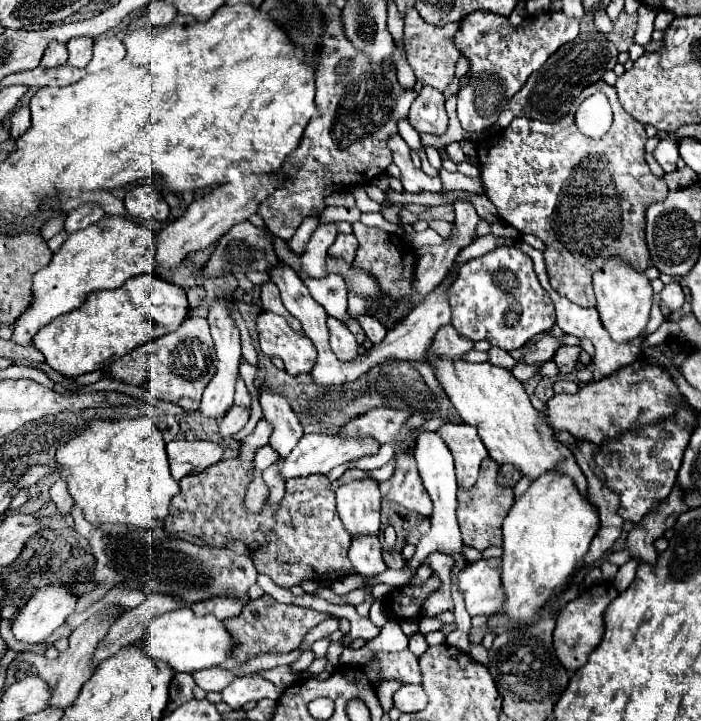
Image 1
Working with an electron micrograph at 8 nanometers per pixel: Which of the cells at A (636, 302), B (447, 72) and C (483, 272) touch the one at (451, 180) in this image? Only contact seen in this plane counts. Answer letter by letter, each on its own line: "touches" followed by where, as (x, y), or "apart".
A: apart
B: apart
C: apart

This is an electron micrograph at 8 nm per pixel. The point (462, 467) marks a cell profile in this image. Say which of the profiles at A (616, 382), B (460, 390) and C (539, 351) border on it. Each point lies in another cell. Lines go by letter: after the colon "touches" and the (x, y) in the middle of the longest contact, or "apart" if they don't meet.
A: apart
B: touches (479, 437)
C: apart

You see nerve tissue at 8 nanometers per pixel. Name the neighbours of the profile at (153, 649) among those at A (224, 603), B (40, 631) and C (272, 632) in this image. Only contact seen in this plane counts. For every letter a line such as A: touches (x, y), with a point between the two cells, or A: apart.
A: touches (205, 614)
B: apart
C: touches (233, 635)

